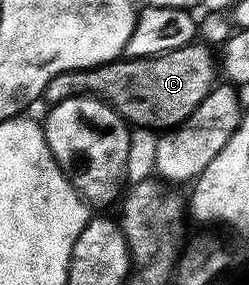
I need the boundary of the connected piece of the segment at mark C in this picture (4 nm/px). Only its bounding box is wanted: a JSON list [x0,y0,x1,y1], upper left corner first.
[41,42,219,130]

